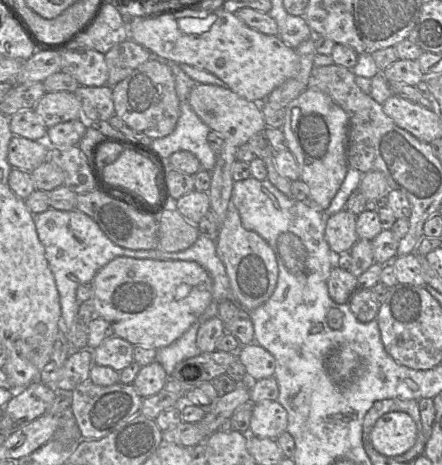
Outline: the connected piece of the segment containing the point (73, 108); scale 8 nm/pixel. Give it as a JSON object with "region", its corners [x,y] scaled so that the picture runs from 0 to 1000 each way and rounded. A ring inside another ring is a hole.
{"region":[[[106,198],[75,237],[106,275],[186,252],[186,228],[167,198]]]}

